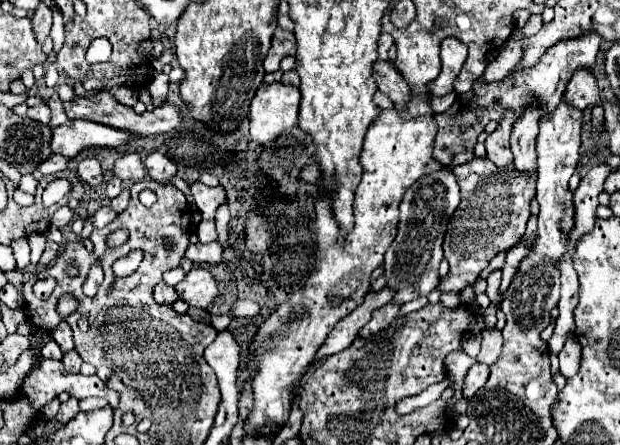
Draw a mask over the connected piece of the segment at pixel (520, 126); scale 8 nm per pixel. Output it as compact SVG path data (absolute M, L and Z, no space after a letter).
M527 104L523 118L519 118L511 132L511 150L515 156L515 170L533 174L537 170L537 154L535 154L535 138L539 124L540 108L535 104Z

